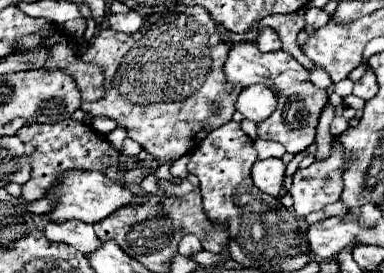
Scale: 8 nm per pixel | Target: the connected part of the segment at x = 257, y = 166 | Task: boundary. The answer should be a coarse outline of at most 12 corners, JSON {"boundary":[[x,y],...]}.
{"boundary":[[282,159],[256,161],[252,181],[260,191],[278,197],[282,191]]}

